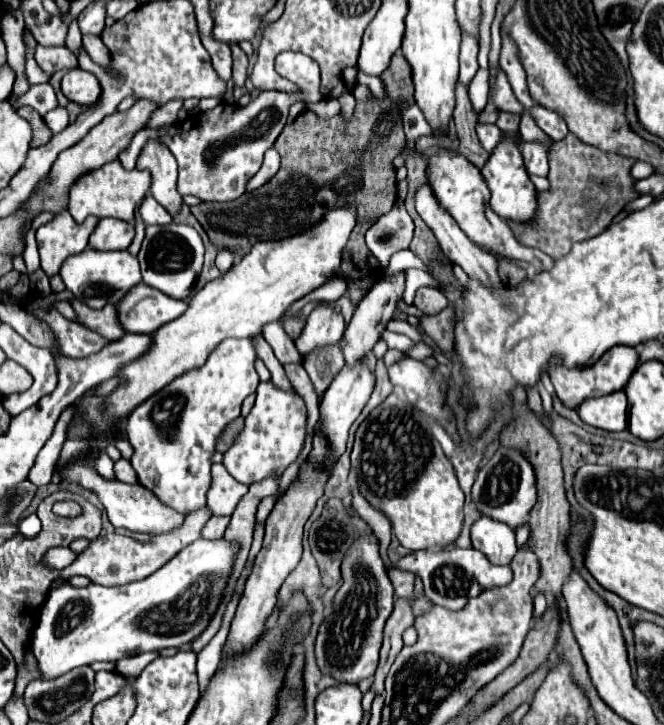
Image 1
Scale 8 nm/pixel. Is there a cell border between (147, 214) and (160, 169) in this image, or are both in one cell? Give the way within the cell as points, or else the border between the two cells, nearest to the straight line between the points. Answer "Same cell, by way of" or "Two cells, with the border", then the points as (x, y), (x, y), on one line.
Two cells, with the border (149, 194), (174, 217)

